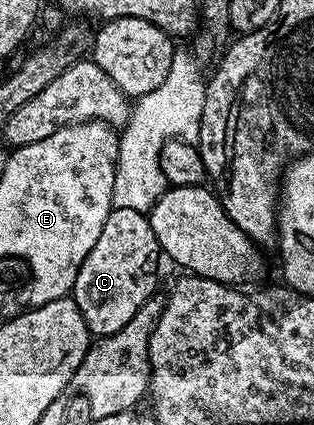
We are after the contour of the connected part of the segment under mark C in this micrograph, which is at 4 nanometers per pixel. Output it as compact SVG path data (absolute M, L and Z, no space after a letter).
M112 209L109 217L105 217L97 245L93 245L89 257L85 257L79 266L73 288L75 304L81 309L81 317L85 317L85 325L92 336L112 335L133 321L137 309L141 309L141 305L145 305L145 301L156 294L155 278L159 275L159 259L161 260L159 242L151 228L150 218L137 209Z

